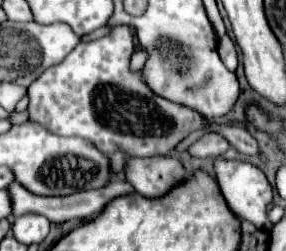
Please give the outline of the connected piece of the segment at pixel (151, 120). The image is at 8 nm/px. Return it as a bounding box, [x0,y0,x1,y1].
[27,26,259,156]

